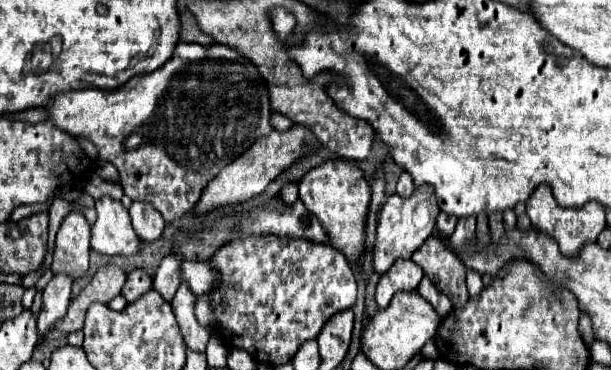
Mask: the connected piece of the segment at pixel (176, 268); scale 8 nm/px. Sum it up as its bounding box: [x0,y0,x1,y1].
[153,255,185,301]

